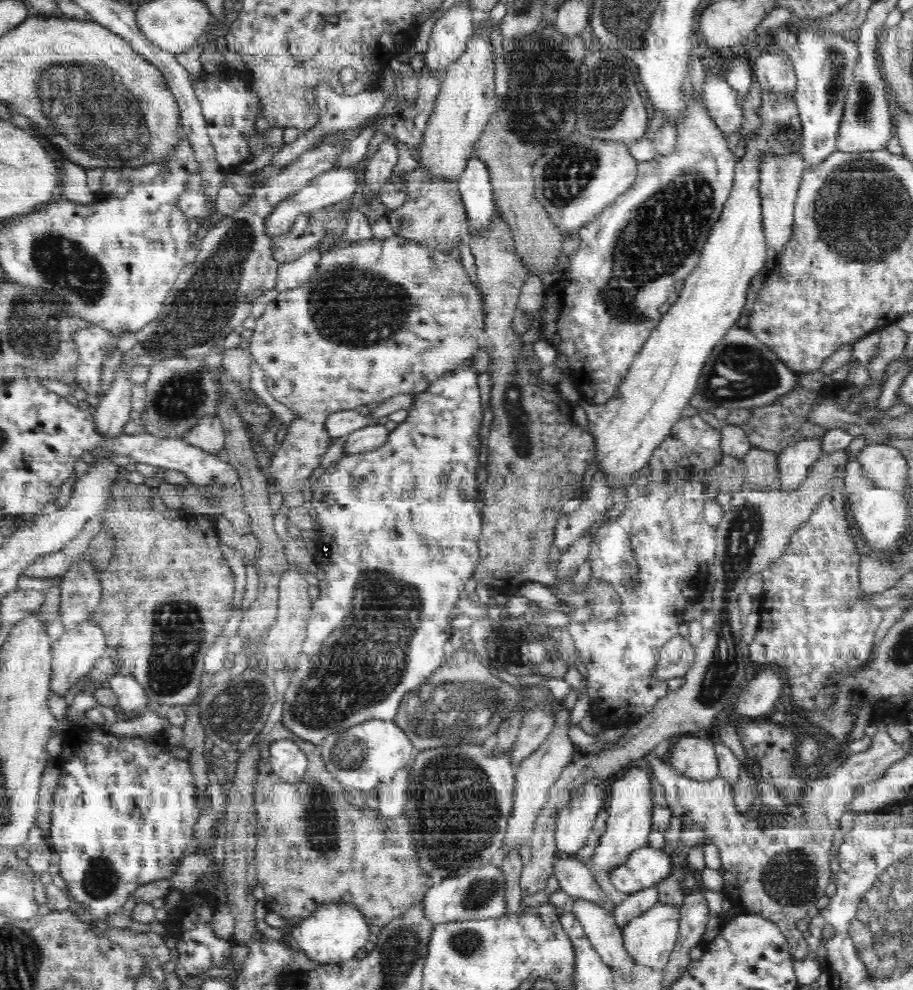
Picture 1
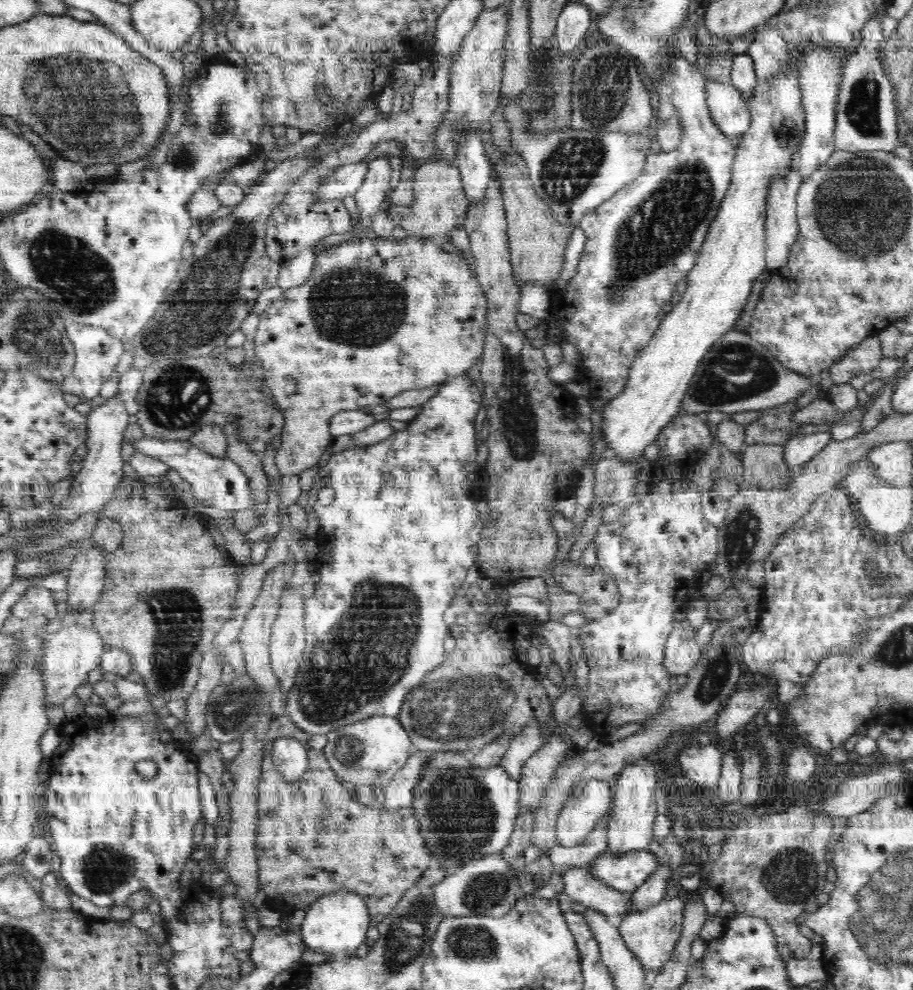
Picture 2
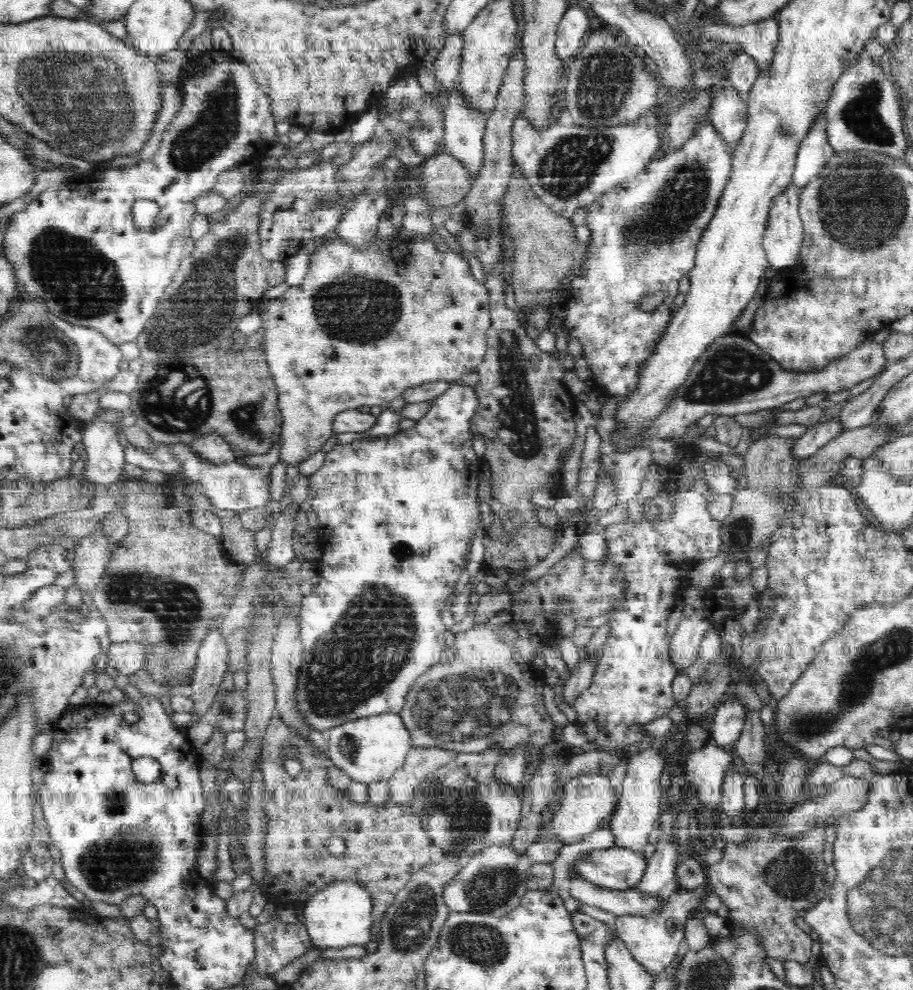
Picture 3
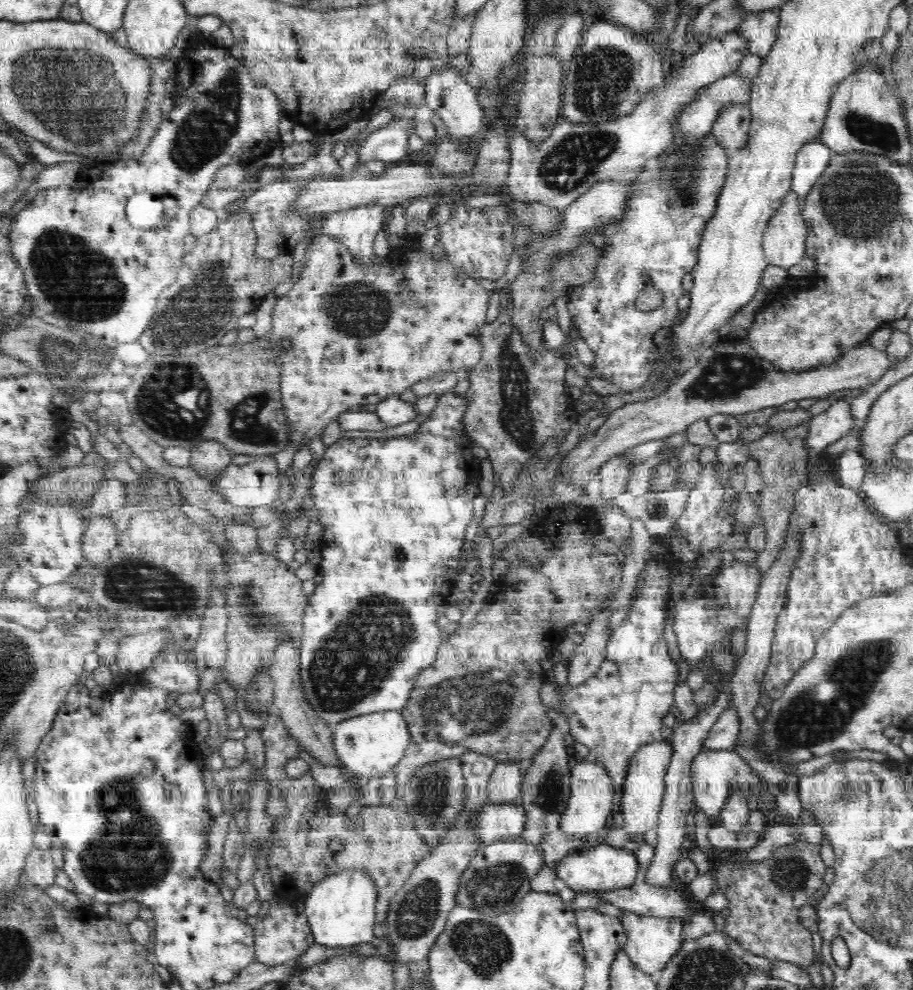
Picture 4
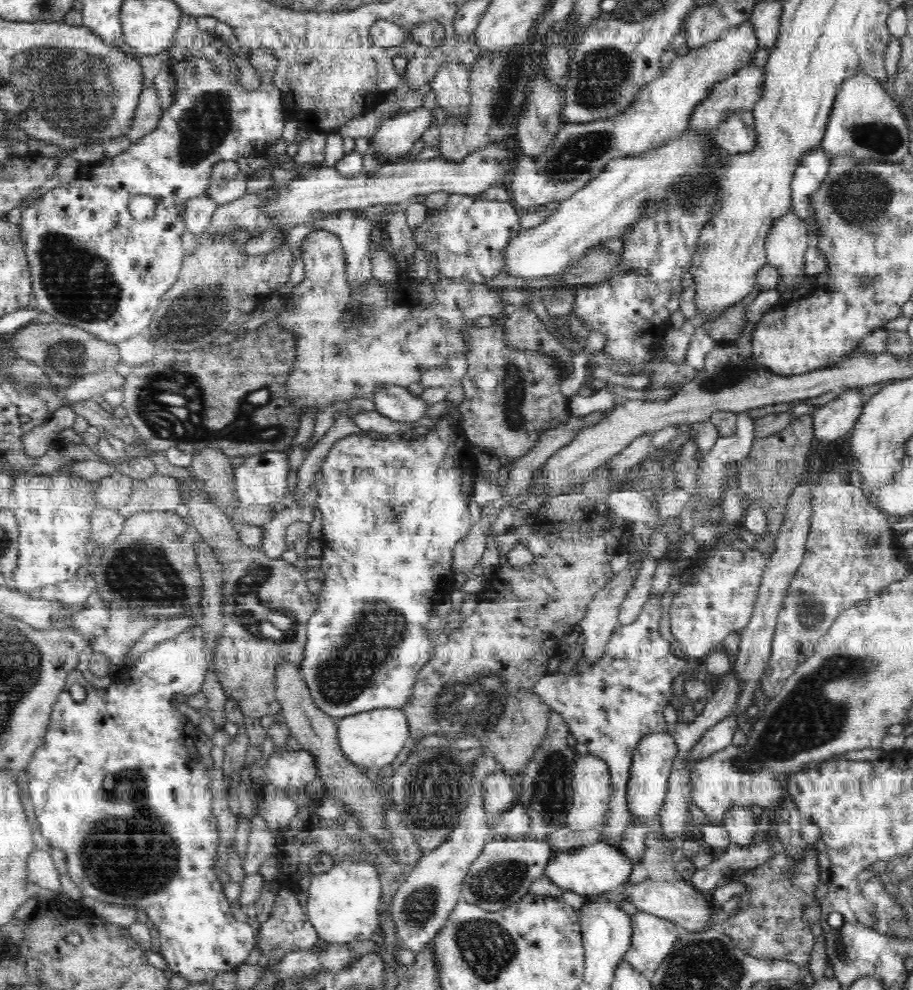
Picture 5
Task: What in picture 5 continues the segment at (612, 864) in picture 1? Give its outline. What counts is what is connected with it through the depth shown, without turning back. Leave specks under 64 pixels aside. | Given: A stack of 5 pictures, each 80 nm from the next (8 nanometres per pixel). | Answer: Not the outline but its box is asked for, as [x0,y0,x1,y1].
[628,732,678,824]

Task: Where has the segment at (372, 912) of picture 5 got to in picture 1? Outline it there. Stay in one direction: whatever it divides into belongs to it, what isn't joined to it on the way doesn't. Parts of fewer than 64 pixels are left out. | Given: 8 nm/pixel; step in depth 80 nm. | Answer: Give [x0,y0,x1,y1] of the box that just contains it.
[290,901,370,965]

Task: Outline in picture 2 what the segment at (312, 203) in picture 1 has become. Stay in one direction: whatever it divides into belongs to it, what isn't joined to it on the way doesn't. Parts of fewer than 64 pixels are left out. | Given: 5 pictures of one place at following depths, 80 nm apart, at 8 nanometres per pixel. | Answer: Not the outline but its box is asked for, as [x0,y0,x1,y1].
[313,157,370,202]

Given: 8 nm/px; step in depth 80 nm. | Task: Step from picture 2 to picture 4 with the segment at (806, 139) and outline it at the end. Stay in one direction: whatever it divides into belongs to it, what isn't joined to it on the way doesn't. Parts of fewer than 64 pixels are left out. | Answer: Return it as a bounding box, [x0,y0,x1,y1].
[791,136,836,203]

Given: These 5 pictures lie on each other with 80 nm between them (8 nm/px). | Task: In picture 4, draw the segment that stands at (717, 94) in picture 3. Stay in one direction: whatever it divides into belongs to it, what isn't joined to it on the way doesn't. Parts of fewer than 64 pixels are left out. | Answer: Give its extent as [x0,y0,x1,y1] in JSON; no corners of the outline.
[711,103,751,152]

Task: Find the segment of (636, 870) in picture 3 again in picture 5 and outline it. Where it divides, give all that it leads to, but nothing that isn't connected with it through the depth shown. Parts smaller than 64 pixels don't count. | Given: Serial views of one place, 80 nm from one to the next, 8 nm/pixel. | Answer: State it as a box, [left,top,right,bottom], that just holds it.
[544,842,634,896]

